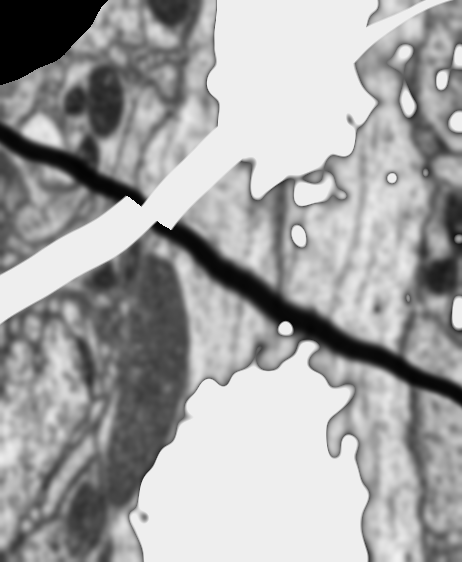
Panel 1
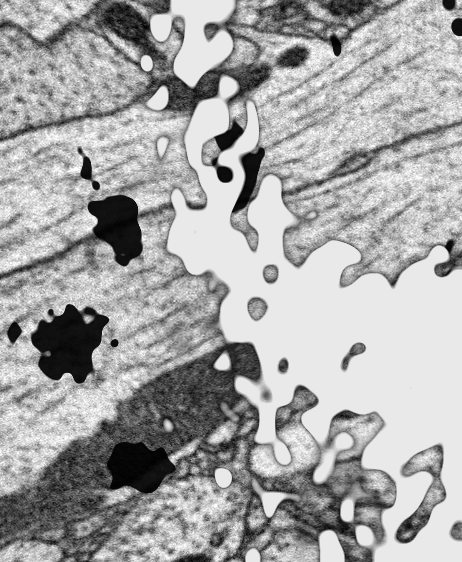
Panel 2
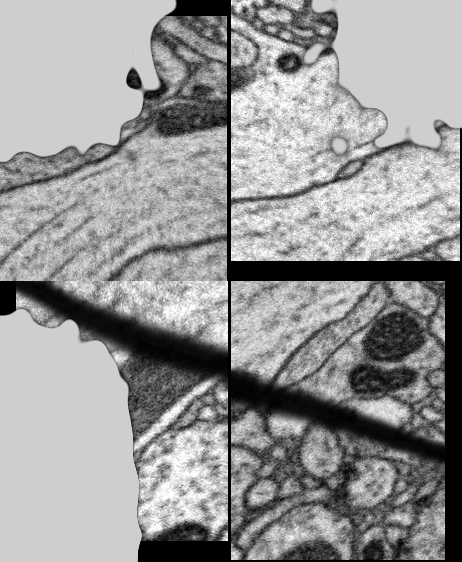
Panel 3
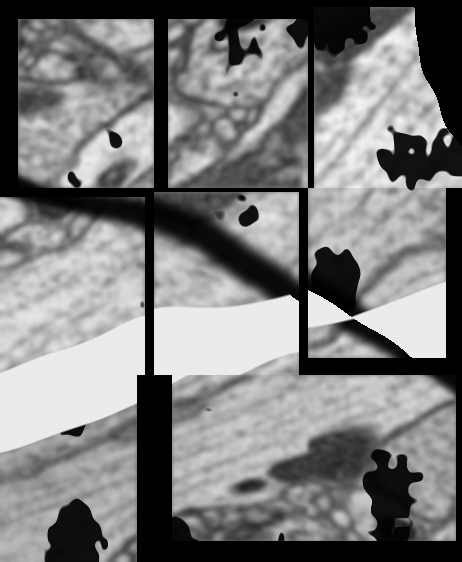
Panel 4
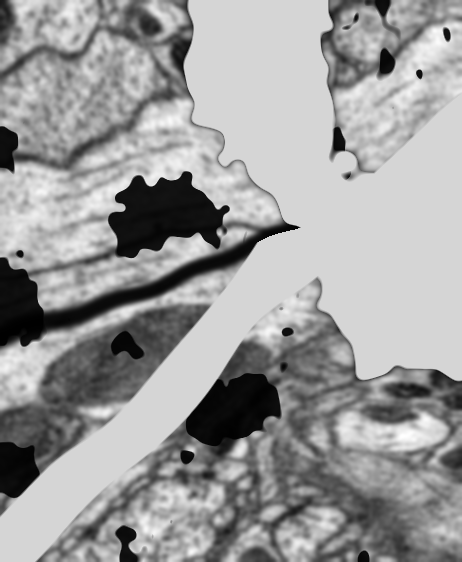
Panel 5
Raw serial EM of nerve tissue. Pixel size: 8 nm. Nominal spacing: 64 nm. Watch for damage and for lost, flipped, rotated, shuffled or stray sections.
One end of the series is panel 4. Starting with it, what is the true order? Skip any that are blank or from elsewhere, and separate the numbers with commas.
4, 2, 3, 1, 5

